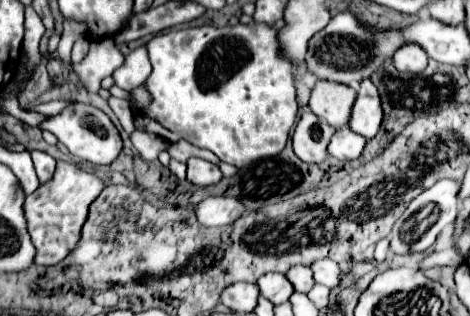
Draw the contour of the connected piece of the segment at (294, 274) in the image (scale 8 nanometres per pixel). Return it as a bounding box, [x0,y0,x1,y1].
[286,266,316,294]

